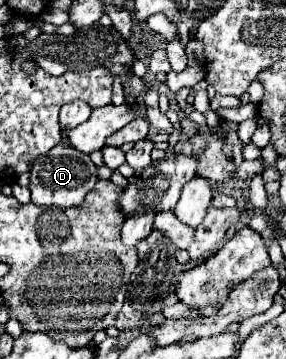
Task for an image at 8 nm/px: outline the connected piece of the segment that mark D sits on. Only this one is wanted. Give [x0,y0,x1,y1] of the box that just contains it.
[29,142,99,208]

